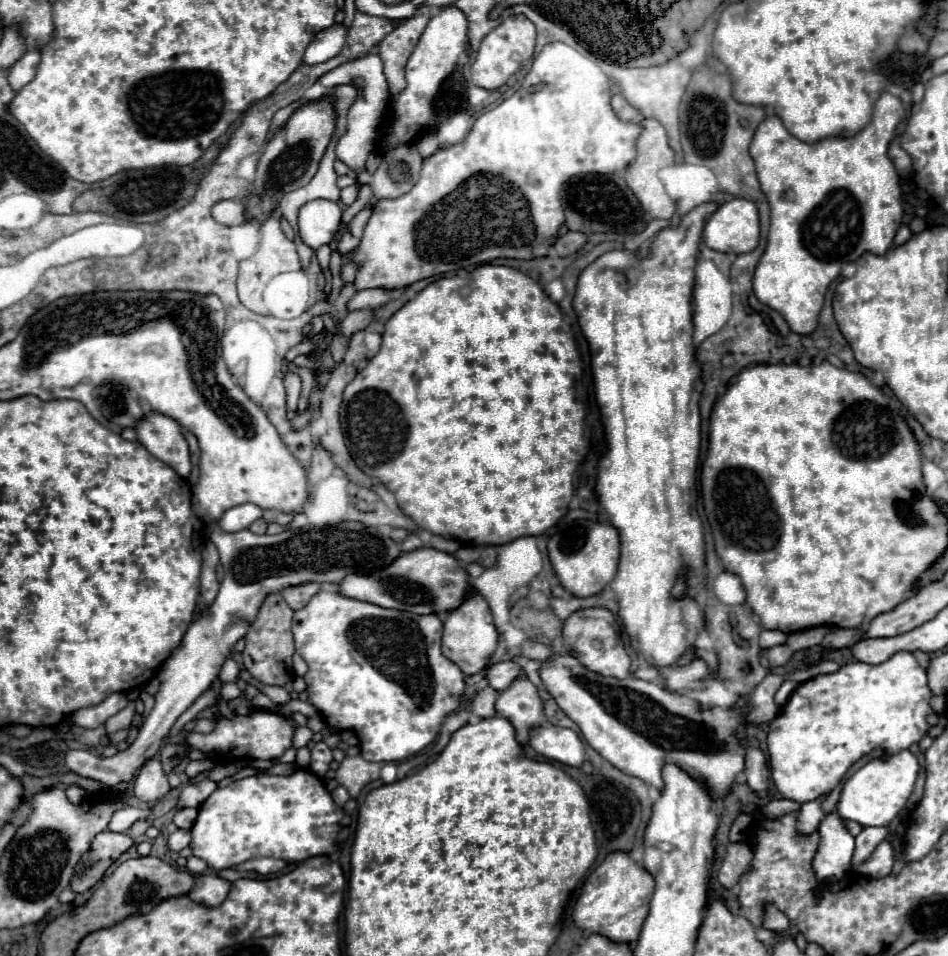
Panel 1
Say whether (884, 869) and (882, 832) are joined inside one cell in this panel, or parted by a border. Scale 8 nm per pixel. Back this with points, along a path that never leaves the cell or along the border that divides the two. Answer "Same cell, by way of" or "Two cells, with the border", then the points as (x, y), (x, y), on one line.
Two cells, with the border (854, 867), (856, 865), (860, 865), (860, 863), (863, 863), (874, 852), (874, 849), (882, 841), (885, 841), (887, 838), (890, 838)

